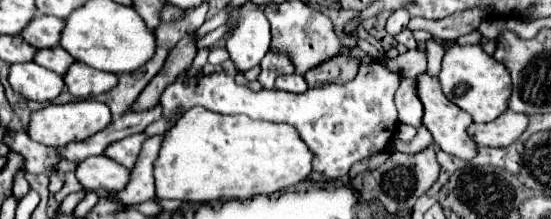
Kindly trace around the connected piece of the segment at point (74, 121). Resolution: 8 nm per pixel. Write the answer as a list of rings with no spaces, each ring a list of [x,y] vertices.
[[[82,99],[82,101],[72,101],[64,105],[48,105],[40,111],[34,111],[30,115],[30,125],[28,125],[28,135],[32,141],[41,143],[49,147],[65,147],[71,142],[82,141],[92,137],[94,133],[102,131],[110,123],[110,109],[94,99]]]

